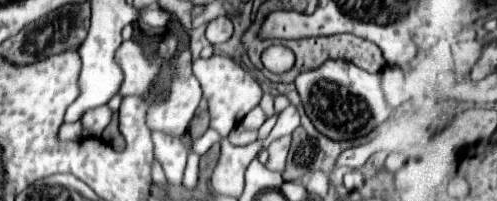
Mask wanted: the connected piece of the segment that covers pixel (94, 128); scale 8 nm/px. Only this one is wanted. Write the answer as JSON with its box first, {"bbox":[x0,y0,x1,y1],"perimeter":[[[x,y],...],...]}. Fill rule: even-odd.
{"bbox":[81,106,111,138],"perimeter":[[[99,106],[93,110],[83,112],[81,124],[83,124],[83,136],[85,138],[101,138],[101,132],[111,122],[111,110],[107,106]]]}

